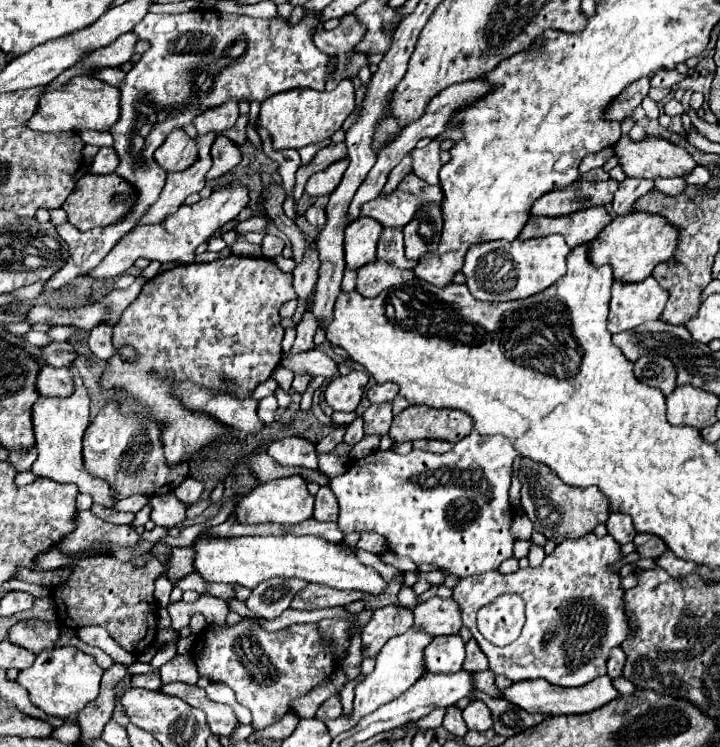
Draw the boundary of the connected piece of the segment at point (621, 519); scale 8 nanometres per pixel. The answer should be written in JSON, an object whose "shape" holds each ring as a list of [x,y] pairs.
{"shape":[[[611,512],[609,520],[607,520],[607,532],[609,532],[609,536],[613,536],[613,540],[617,540],[619,546],[633,542],[633,538],[637,534],[633,528],[631,516],[629,514],[617,514],[617,512]]]}

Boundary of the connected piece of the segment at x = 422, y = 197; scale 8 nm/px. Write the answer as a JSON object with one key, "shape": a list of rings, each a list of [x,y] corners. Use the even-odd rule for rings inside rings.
{"shape":[[[411,172],[391,194],[381,194],[377,200],[363,204],[361,216],[369,216],[389,228],[403,228],[417,208],[427,202],[441,204],[441,188],[423,182]]]}

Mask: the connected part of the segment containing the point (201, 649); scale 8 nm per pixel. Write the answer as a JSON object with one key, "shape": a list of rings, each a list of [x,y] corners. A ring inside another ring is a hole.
{"shape":[[[243,618],[239,624],[233,626],[223,624],[223,626],[205,628],[193,648],[193,660],[197,664],[199,676],[209,678],[211,682],[227,684],[235,692],[237,702],[251,710],[253,726],[257,730],[263,730],[265,726],[275,724],[289,710],[291,700],[305,696],[313,686],[325,682],[333,674],[337,648],[335,644],[329,644],[329,638],[321,636],[317,624],[293,624],[277,632],[267,632],[257,622]]]}

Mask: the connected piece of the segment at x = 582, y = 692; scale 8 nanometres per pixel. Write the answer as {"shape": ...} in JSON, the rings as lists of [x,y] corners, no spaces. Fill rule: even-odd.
{"shape":[[[601,676],[597,680],[593,680],[593,684],[585,684],[581,688],[561,688],[561,686],[553,686],[545,680],[521,680],[517,684],[511,684],[509,688],[501,690],[501,698],[509,700],[515,706],[521,706],[523,710],[535,714],[585,714],[591,710],[601,708],[603,704],[615,700],[619,696],[619,692],[613,688],[611,678],[609,676]]]}

